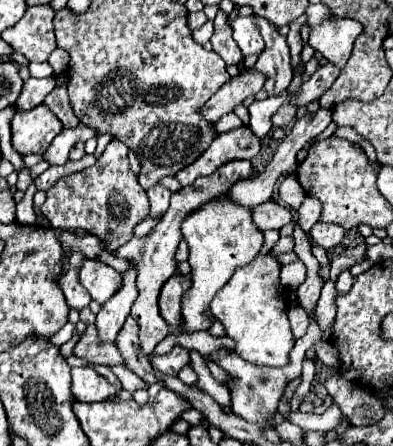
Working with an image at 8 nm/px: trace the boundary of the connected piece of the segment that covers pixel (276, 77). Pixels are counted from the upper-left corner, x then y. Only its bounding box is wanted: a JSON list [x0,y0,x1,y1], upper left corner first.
[252,16,294,96]

